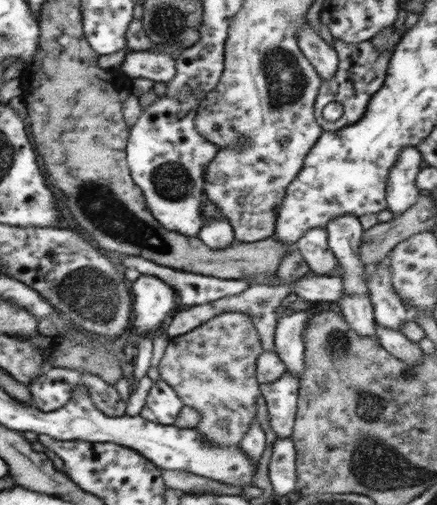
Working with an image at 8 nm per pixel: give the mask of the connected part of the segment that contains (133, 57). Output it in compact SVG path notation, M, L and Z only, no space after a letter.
M130 51L120 69L131 79L141 77L167 85L175 77L176 59L165 53Z

